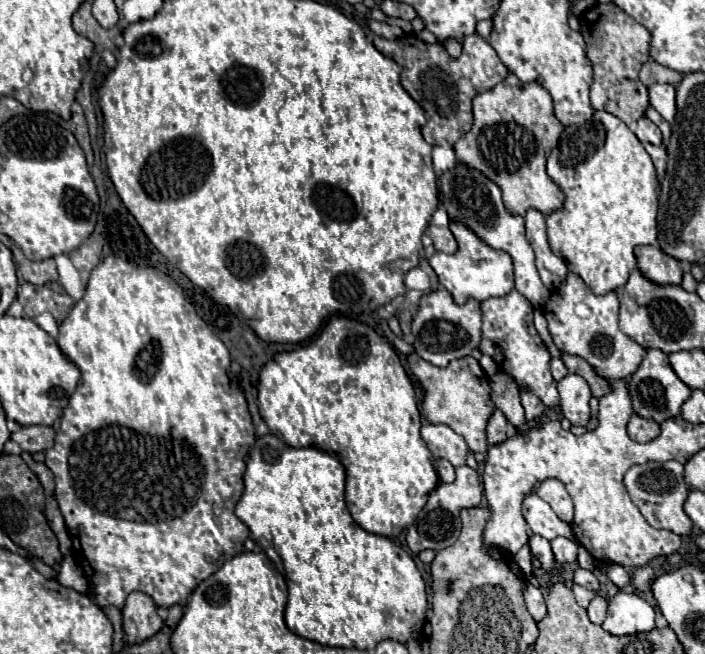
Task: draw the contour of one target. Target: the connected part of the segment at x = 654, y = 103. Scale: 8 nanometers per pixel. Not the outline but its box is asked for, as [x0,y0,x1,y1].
[648,84,676,124]

